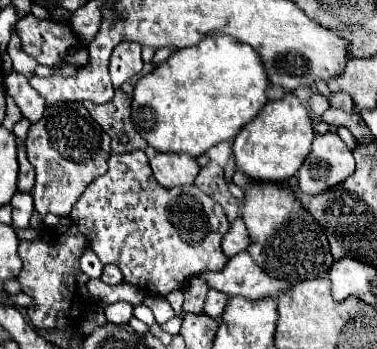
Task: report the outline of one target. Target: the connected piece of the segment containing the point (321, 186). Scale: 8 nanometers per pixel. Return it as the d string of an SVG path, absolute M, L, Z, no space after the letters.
M336 132L318 134L312 142L312 150L298 170L300 190L306 194L320 194L354 172L352 150L340 140Z

